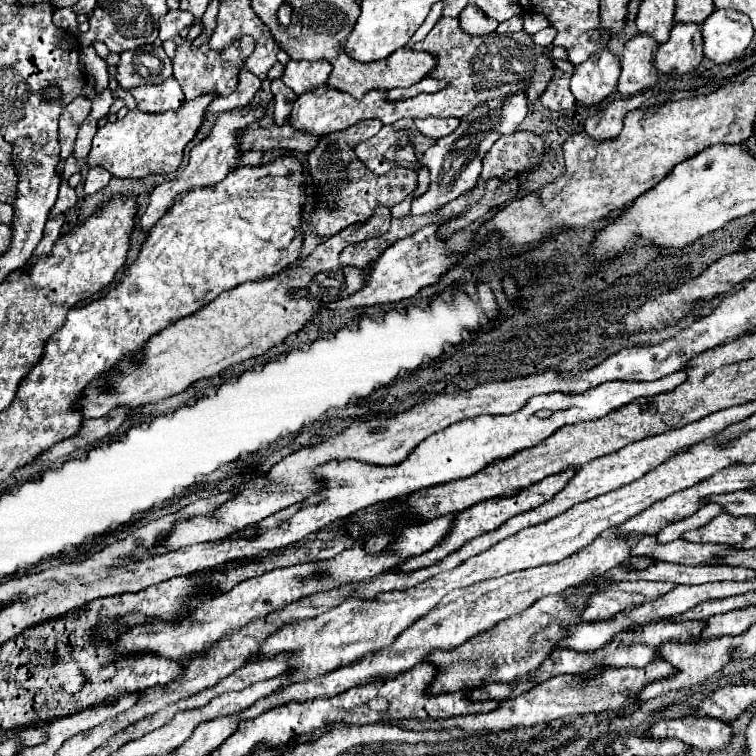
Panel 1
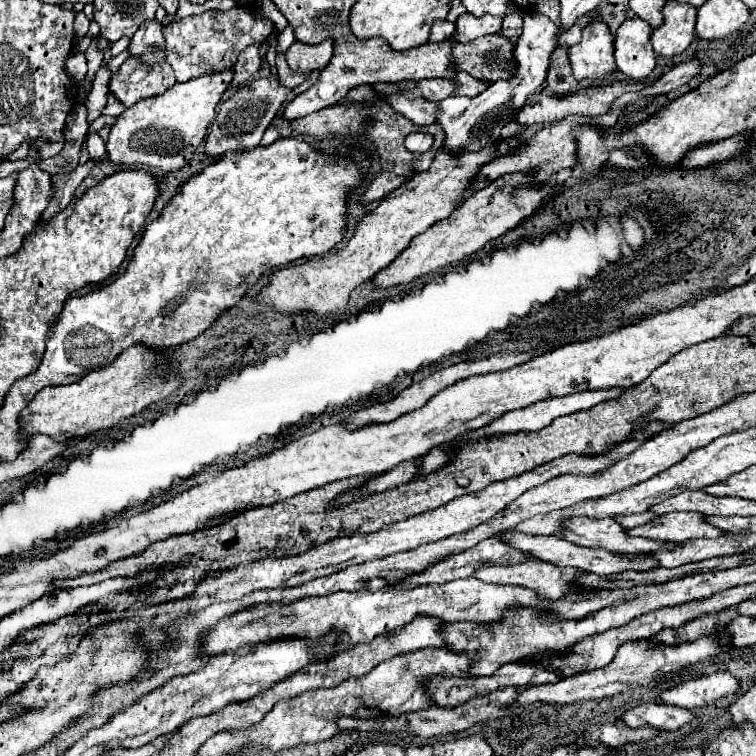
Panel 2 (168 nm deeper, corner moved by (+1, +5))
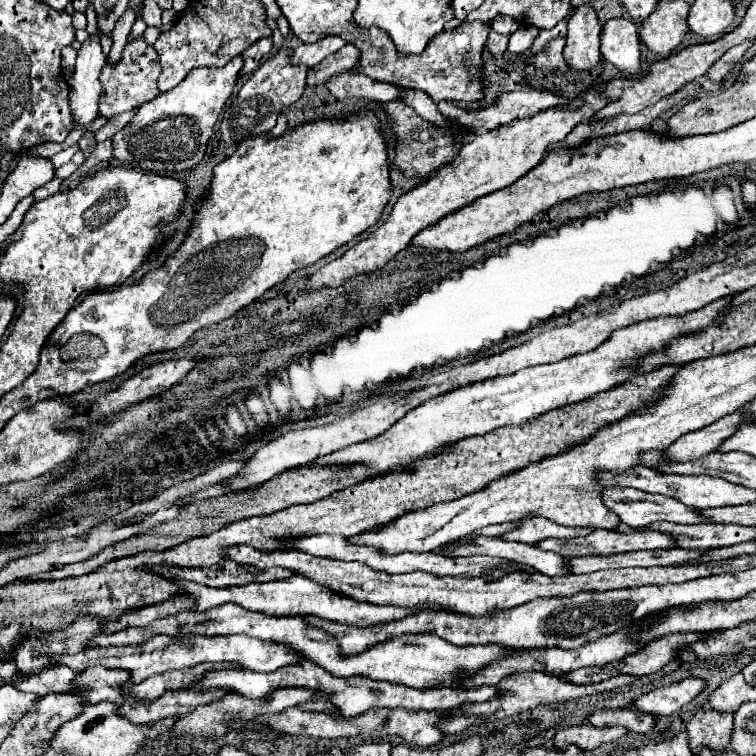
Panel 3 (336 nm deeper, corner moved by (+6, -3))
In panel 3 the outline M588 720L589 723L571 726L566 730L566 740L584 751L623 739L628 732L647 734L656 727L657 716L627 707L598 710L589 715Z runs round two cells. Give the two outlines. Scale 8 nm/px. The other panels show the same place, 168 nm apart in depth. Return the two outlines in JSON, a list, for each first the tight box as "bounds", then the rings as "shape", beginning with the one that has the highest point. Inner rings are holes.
[{"bounds":[589,707,657,734],"shape":[[[635,707],[598,710],[589,715],[589,724],[597,728],[623,727],[627,732],[647,734],[656,727],[657,716]]]},{"bounds":[566,723,628,751],"shape":[[[585,723],[569,727],[566,730],[566,740],[585,751],[623,739],[627,734],[628,732],[623,727],[597,728],[597,726]]]}]

